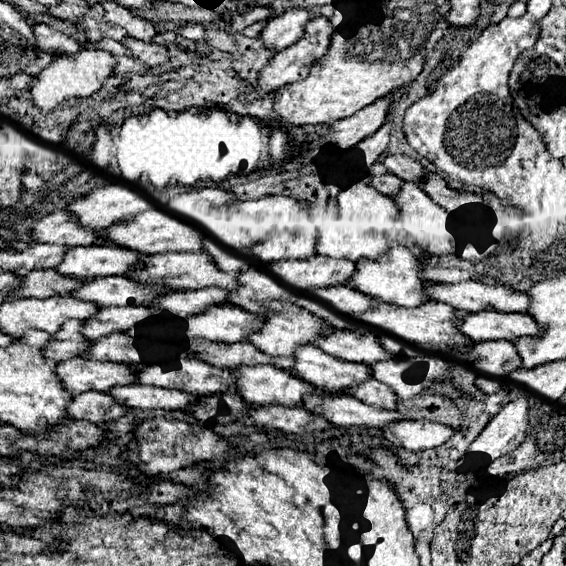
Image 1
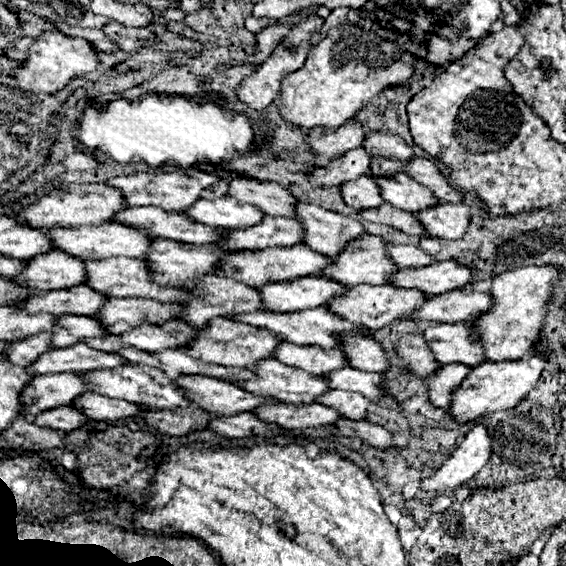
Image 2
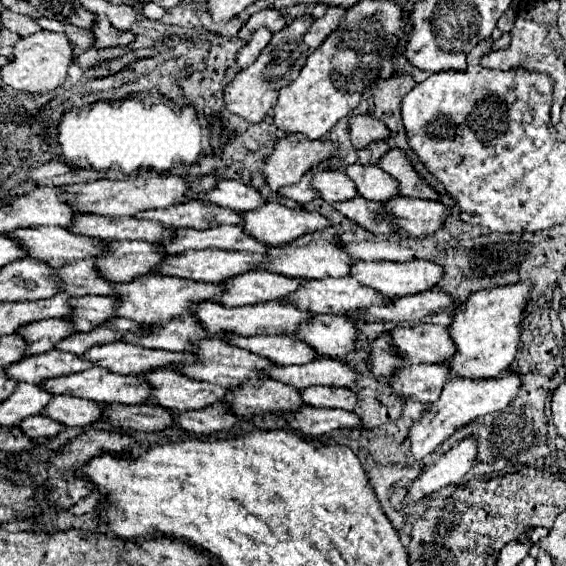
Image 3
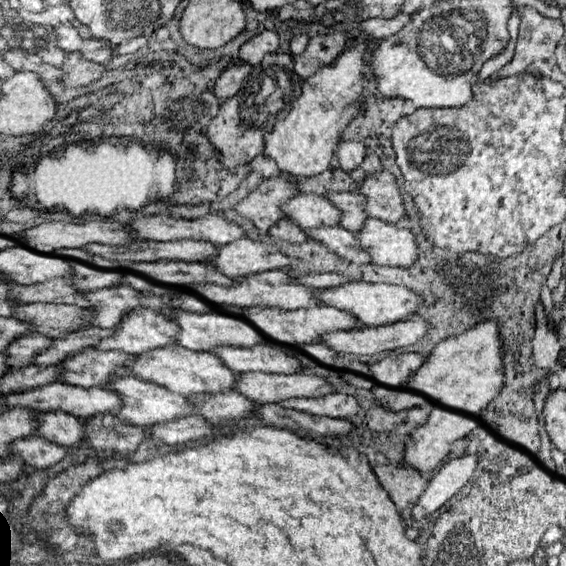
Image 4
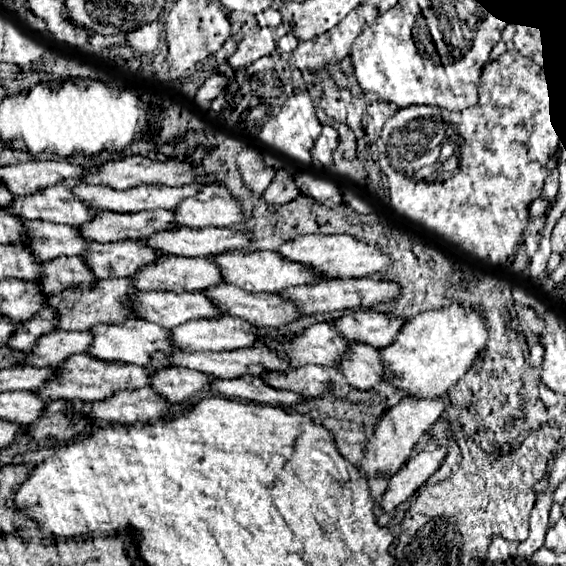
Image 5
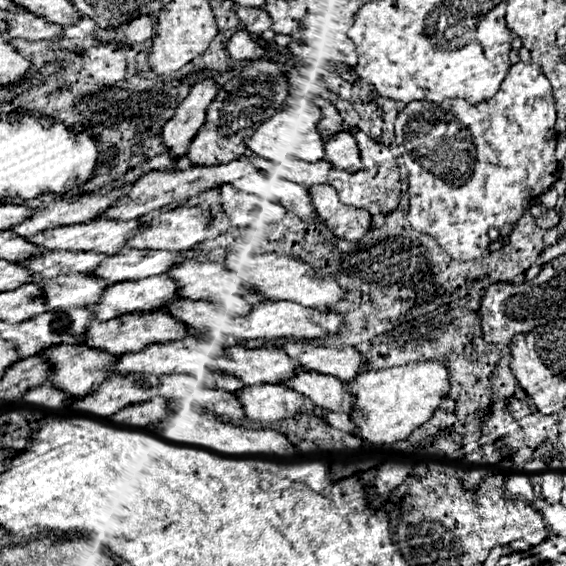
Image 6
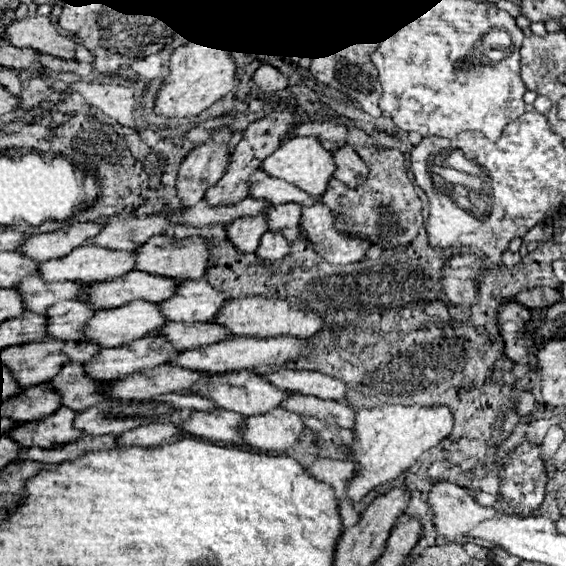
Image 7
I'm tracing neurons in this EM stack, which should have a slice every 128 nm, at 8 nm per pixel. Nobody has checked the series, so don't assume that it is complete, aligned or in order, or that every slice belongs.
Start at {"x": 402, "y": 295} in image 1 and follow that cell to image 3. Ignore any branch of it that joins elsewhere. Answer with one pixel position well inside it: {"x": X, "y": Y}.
{"x": 318, "y": 256}

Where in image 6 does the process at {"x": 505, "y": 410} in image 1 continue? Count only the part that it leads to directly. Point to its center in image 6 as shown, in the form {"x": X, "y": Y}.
{"x": 390, "y": 475}

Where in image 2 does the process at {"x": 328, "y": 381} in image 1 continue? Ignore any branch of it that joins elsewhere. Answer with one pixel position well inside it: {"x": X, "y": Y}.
{"x": 274, "y": 379}

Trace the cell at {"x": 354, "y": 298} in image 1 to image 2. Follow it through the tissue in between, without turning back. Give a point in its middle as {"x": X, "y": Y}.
{"x": 308, "y": 293}

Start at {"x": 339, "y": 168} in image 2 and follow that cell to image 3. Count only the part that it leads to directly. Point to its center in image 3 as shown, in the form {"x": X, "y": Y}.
{"x": 300, "y": 193}

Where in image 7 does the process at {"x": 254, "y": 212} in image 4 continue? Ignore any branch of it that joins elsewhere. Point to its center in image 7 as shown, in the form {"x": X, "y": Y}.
{"x": 244, "y": 234}

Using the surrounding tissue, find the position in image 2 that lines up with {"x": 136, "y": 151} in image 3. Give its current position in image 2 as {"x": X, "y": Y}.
{"x": 134, "y": 146}

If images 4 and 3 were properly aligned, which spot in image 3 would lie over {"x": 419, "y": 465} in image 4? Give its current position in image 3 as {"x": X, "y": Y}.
{"x": 399, "y": 457}

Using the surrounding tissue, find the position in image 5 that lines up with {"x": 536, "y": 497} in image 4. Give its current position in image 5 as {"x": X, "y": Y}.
{"x": 528, "y": 476}

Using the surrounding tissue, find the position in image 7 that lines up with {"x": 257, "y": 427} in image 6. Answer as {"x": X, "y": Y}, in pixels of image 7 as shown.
{"x": 290, "y": 455}

